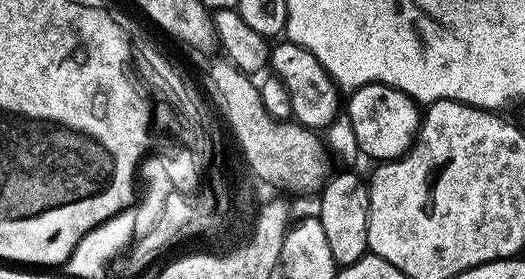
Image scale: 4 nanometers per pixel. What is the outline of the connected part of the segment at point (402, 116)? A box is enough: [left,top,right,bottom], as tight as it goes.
[345,83,421,161]

